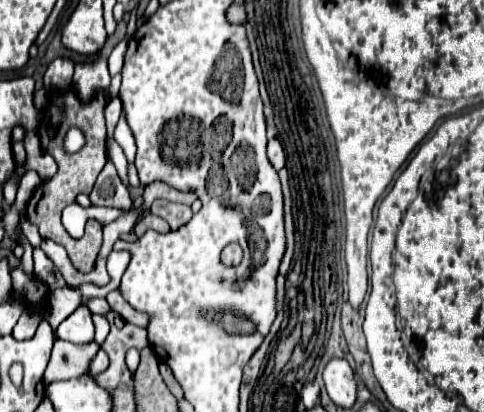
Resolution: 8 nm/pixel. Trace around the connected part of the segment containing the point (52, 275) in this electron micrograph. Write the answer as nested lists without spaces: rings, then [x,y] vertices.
[[[35,248],[33,260],[35,260],[35,276],[37,276],[49,290],[67,286],[67,282],[63,280],[61,272],[59,272],[59,270],[55,268],[55,264],[45,256],[45,252],[43,252],[41,248]]]

